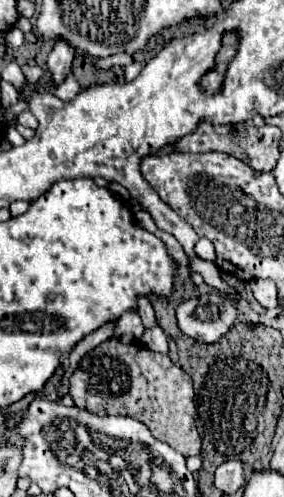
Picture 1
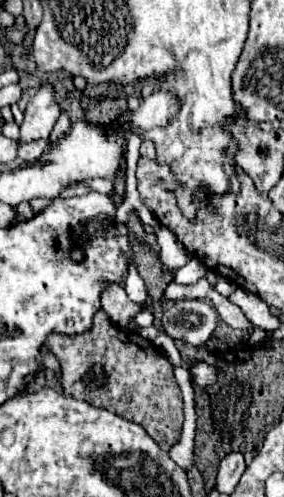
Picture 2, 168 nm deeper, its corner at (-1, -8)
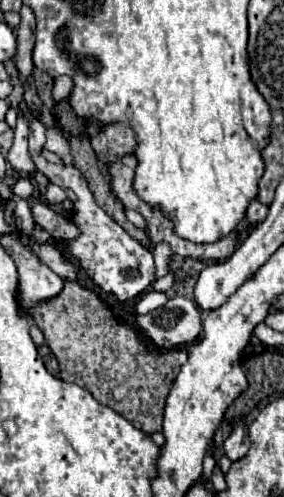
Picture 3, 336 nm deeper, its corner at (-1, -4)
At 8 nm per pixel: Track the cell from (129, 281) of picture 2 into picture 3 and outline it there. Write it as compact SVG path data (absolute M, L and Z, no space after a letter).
M38 120L30 122L30 156L34 160L36 172L42 172L50 184L60 186L62 190L66 190L68 198L74 202L74 224L80 228L80 236L76 240L72 240L68 244L70 254L80 262L80 268L86 270L86 274L104 290L104 292L112 292L118 300L130 300L136 294L140 294L142 290L146 290L154 278L154 258L152 252L146 250L144 246L140 246L136 240L132 240L122 226L118 226L96 202L92 192L86 186L86 180L82 178L82 174L72 166L64 166L64 164L52 164L44 158L44 124L40 124Z

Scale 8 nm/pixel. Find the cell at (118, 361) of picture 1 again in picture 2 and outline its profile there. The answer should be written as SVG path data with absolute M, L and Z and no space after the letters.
M98 310L90 330L74 336L50 334L46 344L60 362L60 384L66 394L140 424L162 450L170 450L180 440L182 392L174 378L174 366L150 340L114 326L108 314Z

